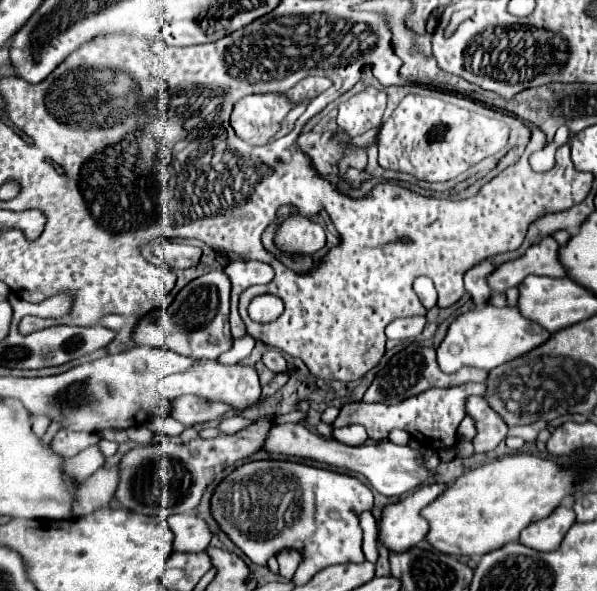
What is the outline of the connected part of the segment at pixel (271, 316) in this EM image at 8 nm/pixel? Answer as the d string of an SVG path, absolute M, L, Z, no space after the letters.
M263 294L263 296L257 296L251 304L249 304L249 316L251 316L251 320L257 320L257 322L261 323L269 323L273 322L275 318L277 318L277 314L275 314L275 310L277 310L277 306L281 308L283 306L283 302L279 300L279 298L273 298L273 296L269 296L269 294Z

